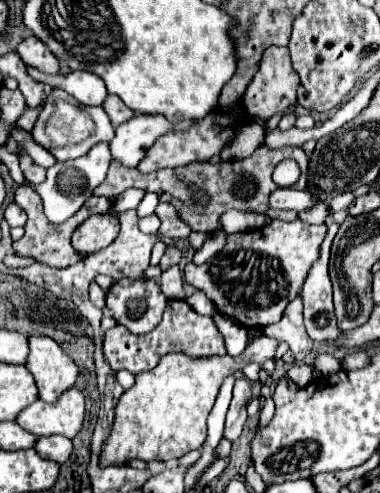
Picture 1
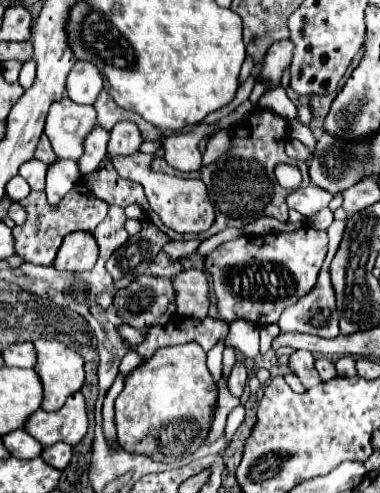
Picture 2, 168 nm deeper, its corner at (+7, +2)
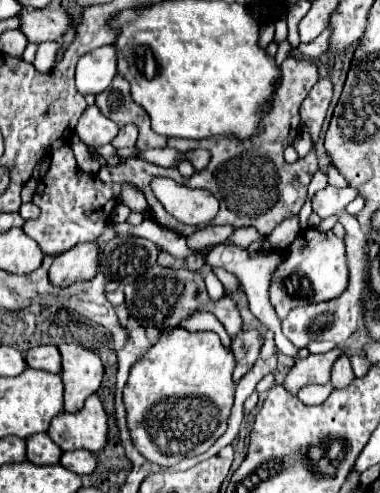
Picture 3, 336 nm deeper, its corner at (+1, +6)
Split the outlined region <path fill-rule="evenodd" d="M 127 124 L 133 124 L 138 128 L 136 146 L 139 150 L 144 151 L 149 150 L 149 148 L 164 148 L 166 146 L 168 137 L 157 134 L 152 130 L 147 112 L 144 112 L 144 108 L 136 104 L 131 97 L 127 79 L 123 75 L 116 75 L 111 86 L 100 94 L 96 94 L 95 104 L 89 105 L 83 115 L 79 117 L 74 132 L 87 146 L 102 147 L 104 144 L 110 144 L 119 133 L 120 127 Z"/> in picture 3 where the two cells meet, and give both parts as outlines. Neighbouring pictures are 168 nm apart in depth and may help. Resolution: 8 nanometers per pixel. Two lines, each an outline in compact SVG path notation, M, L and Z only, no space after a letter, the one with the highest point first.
M116 75L109 88L96 94L94 105L98 105L99 111L119 127L127 124L135 125L138 128L136 146L139 150L166 146L168 137L152 130L150 117L147 112L144 112L144 108L132 99L130 85L123 75Z
M89 105L79 117L74 132L87 146L102 147L114 140L120 127L99 111L98 105Z

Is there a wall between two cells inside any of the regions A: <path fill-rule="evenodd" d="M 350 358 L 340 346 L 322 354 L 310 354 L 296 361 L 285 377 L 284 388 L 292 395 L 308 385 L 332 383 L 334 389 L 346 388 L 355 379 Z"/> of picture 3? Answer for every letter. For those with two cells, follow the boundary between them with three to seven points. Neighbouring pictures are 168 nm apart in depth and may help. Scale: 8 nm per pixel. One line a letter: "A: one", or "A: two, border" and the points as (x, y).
A: two, border (344, 355), (340, 356), (332, 364), (330, 382)

